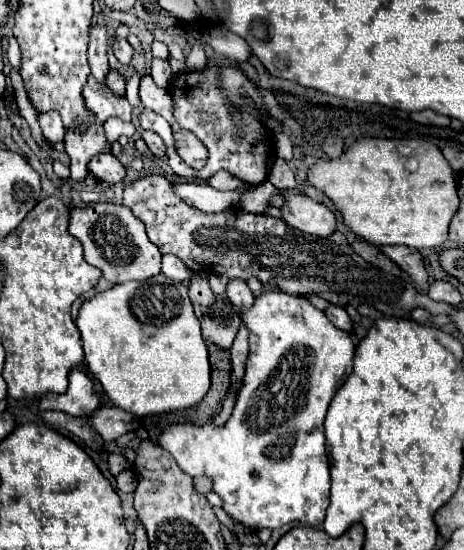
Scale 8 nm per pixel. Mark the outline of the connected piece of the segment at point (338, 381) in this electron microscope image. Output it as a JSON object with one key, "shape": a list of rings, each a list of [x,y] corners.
{"shape":[[[281,290],[261,292],[255,298],[255,304],[241,312],[241,318],[249,328],[249,356],[231,418],[223,428],[215,428],[211,422],[203,426],[173,424],[163,430],[159,444],[187,474],[205,474],[213,478],[213,490],[223,498],[223,510],[243,526],[253,530],[275,530],[283,524],[321,528],[331,488],[323,420],[331,398],[351,374],[355,344],[351,342],[349,332],[333,326],[327,316],[313,308],[305,298]]]}

